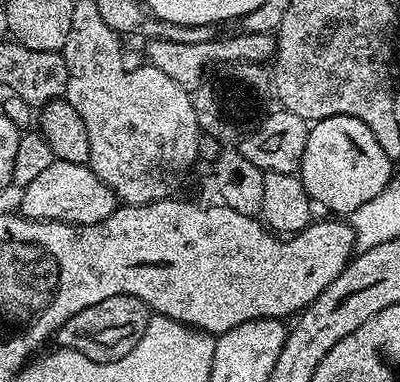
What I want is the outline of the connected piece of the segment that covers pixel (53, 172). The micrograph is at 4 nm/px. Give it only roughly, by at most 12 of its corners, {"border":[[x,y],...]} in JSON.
{"border":[[55,160],[21,191],[24,218],[87,226],[118,209],[89,165]]}

